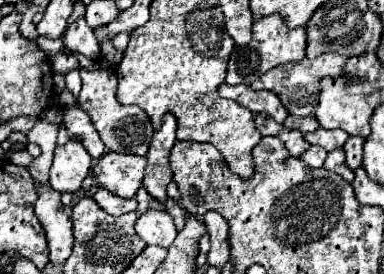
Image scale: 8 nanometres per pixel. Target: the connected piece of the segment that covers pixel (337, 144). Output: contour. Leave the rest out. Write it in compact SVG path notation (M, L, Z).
M318 127L316 131L304 135L304 139L306 139L310 145L320 145L320 147L324 147L326 151L340 149L348 137L350 137L350 135L344 133L344 131L328 131L328 129L322 129L322 127Z

